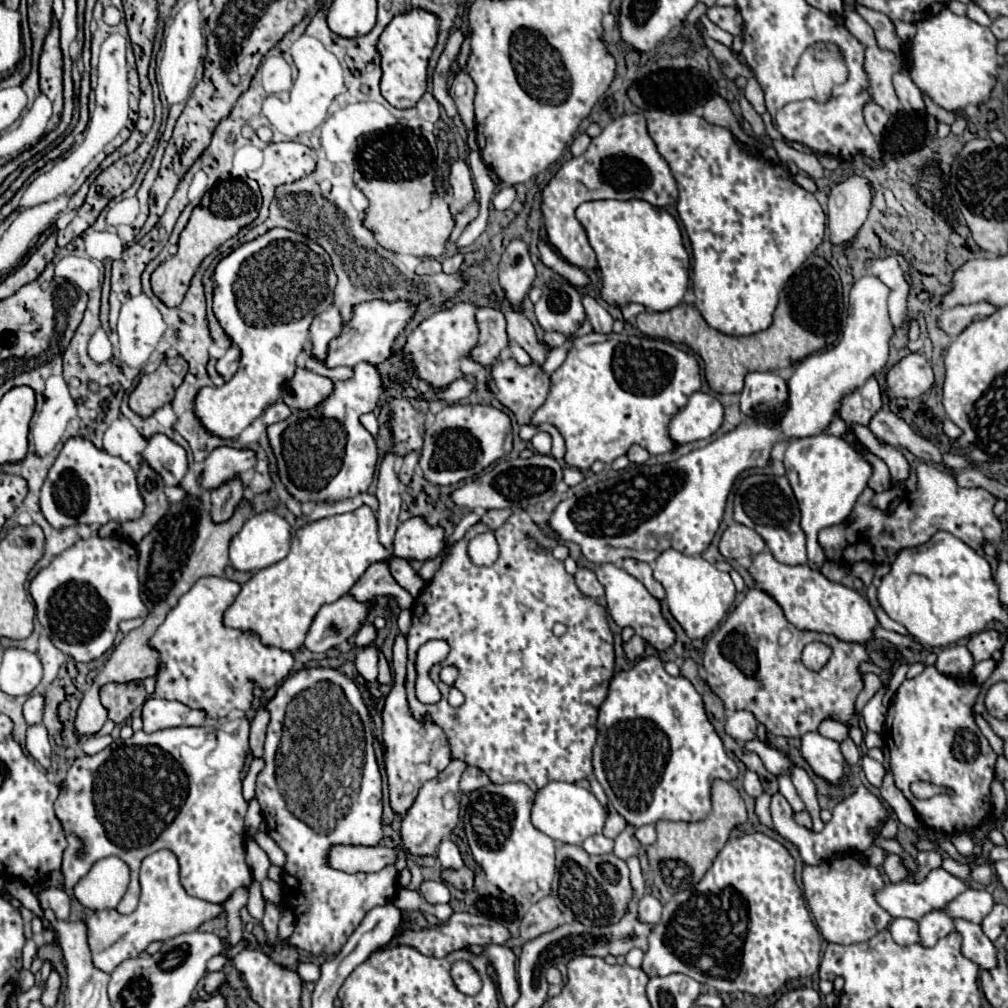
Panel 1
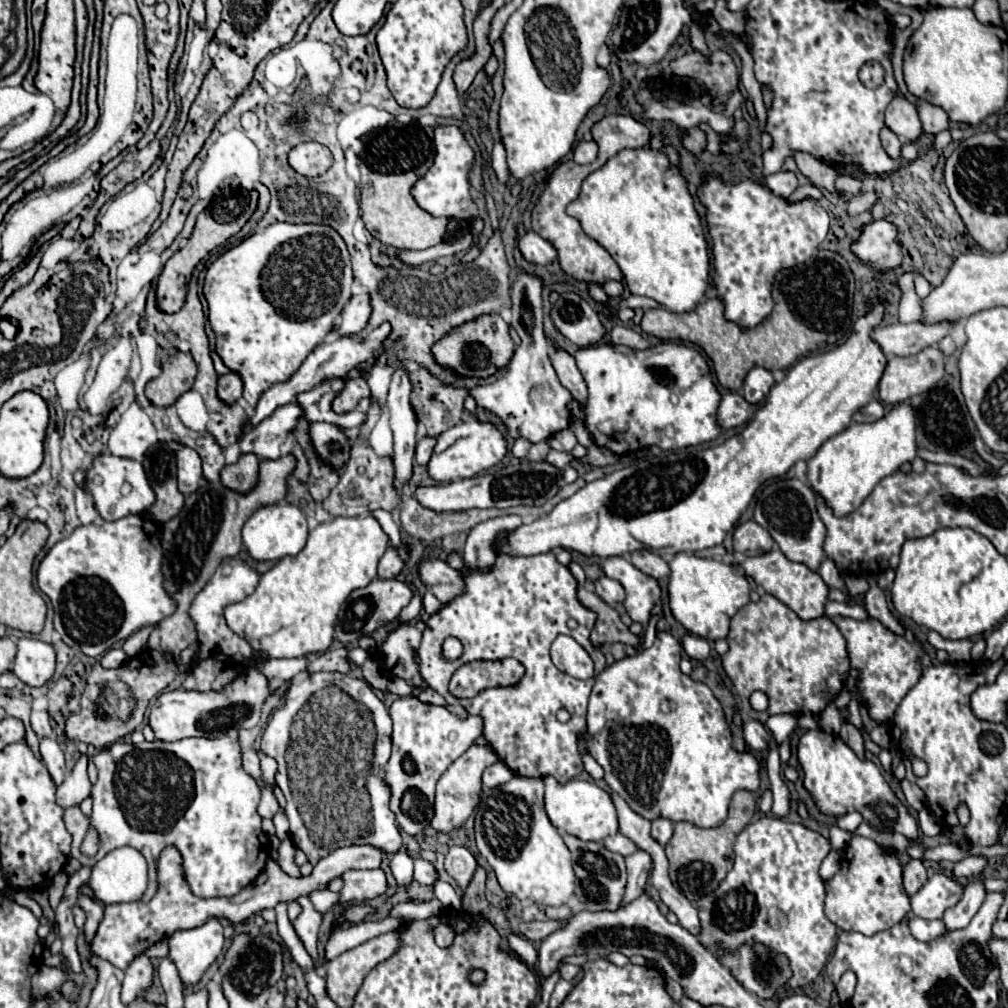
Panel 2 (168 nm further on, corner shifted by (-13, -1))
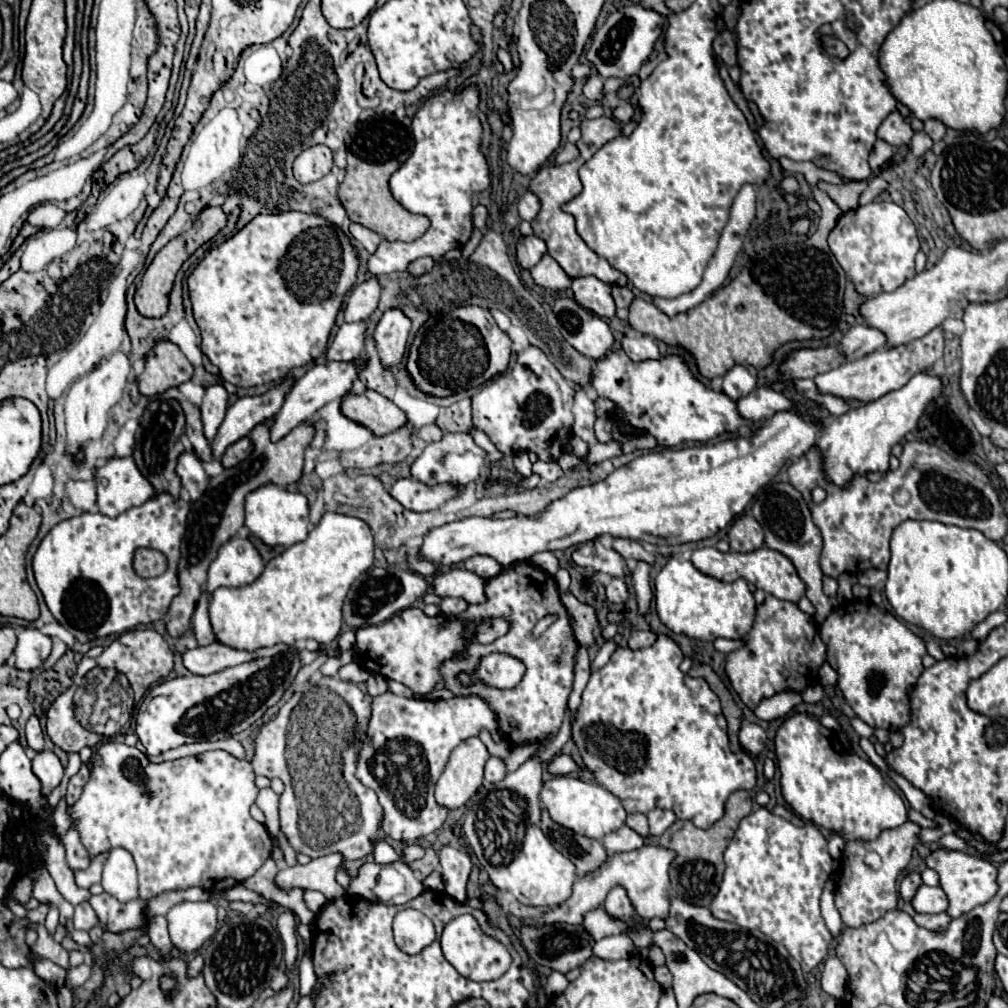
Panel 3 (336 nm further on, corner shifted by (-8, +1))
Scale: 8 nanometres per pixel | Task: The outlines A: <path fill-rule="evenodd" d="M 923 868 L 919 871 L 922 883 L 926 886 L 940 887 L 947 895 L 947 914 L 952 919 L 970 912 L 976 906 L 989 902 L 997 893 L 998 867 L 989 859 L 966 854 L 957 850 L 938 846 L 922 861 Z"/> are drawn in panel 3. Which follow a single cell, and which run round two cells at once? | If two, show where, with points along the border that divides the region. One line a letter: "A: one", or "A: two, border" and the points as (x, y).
A: two, border (923, 866), (930, 867), (938, 875), (938, 886)

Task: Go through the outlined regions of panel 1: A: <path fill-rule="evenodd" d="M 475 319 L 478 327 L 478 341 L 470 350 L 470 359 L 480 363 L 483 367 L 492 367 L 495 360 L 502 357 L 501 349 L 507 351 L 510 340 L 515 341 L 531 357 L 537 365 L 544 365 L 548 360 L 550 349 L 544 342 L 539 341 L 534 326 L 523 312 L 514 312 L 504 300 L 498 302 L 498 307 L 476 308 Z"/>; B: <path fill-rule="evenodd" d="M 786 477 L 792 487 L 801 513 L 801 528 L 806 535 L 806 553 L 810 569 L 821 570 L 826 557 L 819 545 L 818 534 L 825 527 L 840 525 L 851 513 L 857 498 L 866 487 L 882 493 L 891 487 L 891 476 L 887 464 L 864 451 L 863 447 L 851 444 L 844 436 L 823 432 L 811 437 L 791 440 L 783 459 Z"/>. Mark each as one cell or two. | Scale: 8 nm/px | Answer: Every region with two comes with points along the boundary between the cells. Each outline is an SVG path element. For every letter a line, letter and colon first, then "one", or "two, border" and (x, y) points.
A: two, border (498, 307), (504, 316), (509, 340)
B: two, border (864, 451), (863, 455), (872, 467), (872, 473), (867, 481), (868, 485)

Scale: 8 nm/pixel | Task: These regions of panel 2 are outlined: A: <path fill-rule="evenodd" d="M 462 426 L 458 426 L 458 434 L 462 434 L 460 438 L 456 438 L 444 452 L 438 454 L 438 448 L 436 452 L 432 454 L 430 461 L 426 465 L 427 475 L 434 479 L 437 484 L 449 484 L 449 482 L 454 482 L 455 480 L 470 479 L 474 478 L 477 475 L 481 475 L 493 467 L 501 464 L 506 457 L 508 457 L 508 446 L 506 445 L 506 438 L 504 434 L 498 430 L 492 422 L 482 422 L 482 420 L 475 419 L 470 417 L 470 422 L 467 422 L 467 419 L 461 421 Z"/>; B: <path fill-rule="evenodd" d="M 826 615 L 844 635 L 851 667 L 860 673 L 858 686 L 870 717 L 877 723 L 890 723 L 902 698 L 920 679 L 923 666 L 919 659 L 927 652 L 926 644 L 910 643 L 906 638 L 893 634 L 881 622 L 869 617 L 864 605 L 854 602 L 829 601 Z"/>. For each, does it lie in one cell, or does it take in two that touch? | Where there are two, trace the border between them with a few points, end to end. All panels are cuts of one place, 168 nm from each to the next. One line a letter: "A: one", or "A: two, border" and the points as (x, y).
A: one
B: two, border (869, 617), (858, 620), (852, 617), (834, 615), (830, 618)

